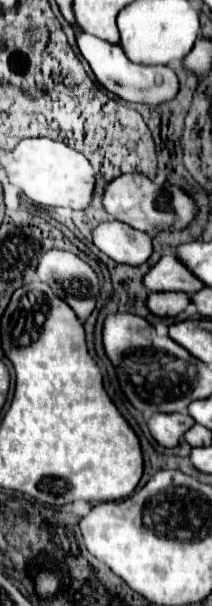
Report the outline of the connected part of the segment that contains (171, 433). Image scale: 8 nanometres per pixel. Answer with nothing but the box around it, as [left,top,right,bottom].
[147,414,195,448]

